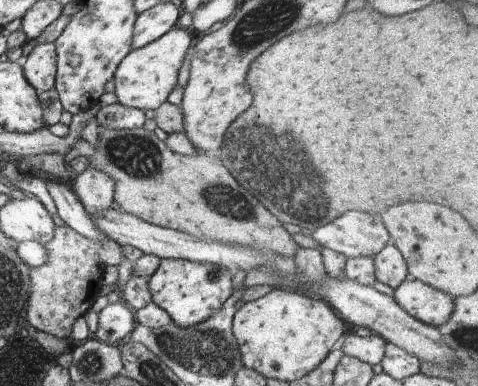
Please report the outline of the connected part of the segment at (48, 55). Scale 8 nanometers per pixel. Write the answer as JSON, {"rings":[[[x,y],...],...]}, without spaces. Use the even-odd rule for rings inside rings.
{"rings":[[[41,43],[30,52],[23,66],[26,81],[37,95],[55,88],[57,53],[54,44]]]}

